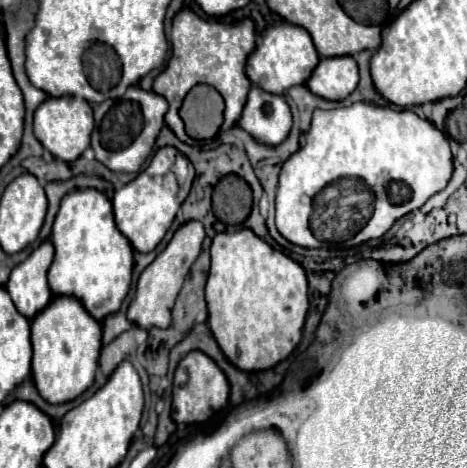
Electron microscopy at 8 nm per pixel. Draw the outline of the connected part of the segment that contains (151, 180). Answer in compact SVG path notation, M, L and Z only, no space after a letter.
M162 147L156 151L156 155L152 157L150 165L128 185L124 185L114 197L112 197L112 209L114 209L114 219L116 219L116 227L120 229L120 233L130 241L132 249L140 251L140 253L148 253L152 251L166 235L166 231L170 229L176 211L180 209L182 201L186 199L190 185L180 187L176 181L176 175L172 173L172 163L176 157L176 149L174 147Z

